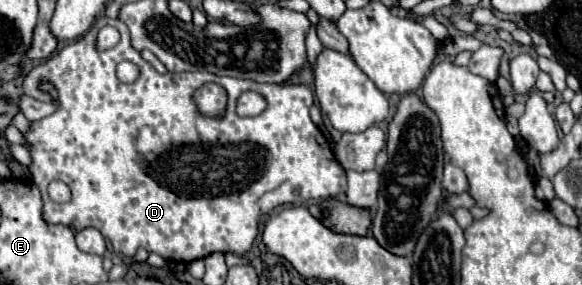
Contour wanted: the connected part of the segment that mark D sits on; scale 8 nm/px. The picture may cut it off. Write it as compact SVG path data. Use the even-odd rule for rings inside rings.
M99 17L97 23L77 41L65 45L57 55L49 57L47 63L41 63L37 67L33 67L25 81L23 81L23 93L39 99L39 101L53 101L57 105L57 111L41 121L31 121L29 125L29 131L23 133L25 137L25 145L27 145L27 151L31 155L31 165L29 165L29 173L33 175L33 183L39 187L41 195L43 195L43 219L47 223L59 223L59 225L67 225L75 231L81 231L85 227L95 227L103 233L105 239L111 241L115 253L123 253L127 257L133 257L137 253L139 247L147 249L149 253L157 253L161 255L165 261L171 261L171 263L191 263L195 259L205 259L207 255L219 251L219 253L235 253L235 255L243 255L245 251L249 251L249 247L253 245L253 239L257 237L257 227L259 227L259 217L269 213L273 207L279 207L281 203L287 205L303 205L307 203L309 199L327 199L327 197L335 197L339 193L345 193L347 189L347 177L345 177L345 169L339 165L339 161L335 159L327 139L323 137L323 133L319 131L319 127L311 121L309 117L309 107L313 105L313 89L305 83L285 83L285 85L263 85L263 83L255 83L255 81L247 81L247 79L233 79L233 77L217 77L213 73L157 73L153 69L151 63L147 63L139 51L135 51L131 47L131 41L129 41L129 29L125 23L121 23L119 19L109 19L109 17ZM105 25L113 25L119 29L121 33L121 41L111 47L111 49L105 49L105 51L99 51L95 47L95 41L97 41L97 33L101 27ZM125 59L135 59L135 63L139 65L141 69L141 75L139 79L133 83L133 85L125 85L121 83L117 77L115 77L115 67L119 61L125 61ZM41 79L49 79L55 87L57 87L57 99L53 101L53 97L49 95L43 95L39 89L37 89L37 83ZM207 81L213 81L217 85L221 85L225 91L227 91L227 117L205 117L199 113L197 105L195 105L195 99L193 99L193 93ZM243 91L259 91L269 107L259 115L259 117L239 117L235 113L235 101L237 97L243 93ZM163 153L177 153L177 159L171 159L171 161L165 161L163 167L159 165L159 157ZM53 179L61 179L63 183L69 185L71 189L71 201L69 203L53 203L47 195L47 185L53 181Z

